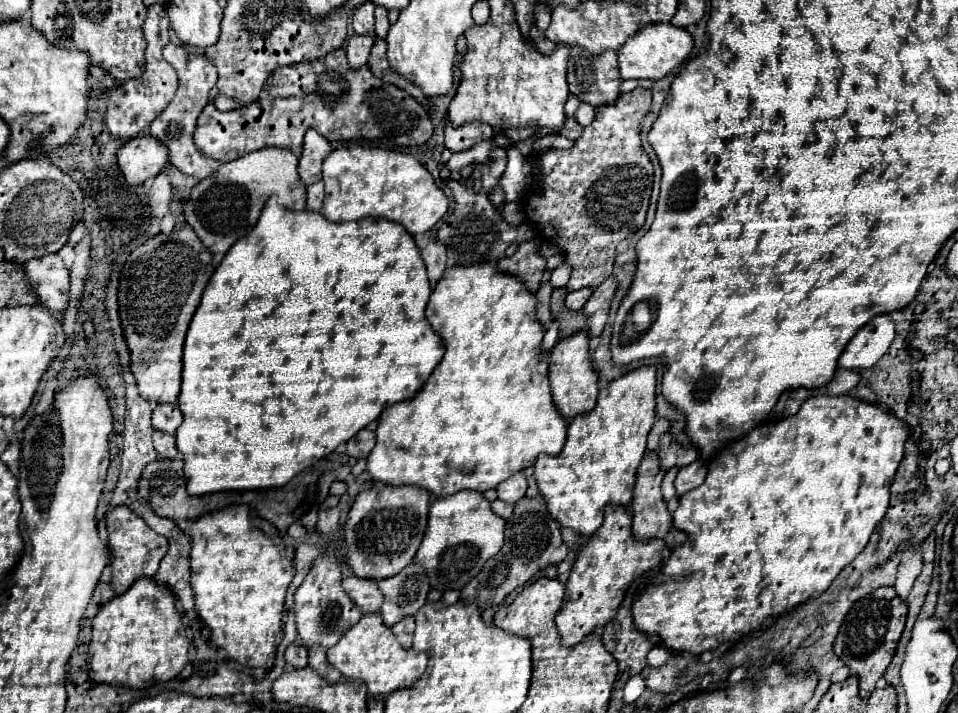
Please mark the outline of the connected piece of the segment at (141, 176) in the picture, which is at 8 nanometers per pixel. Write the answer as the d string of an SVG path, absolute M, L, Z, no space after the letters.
M140 134L118 150L118 166L126 182L136 186L146 178L160 174L168 162L168 156L170 152L162 142L156 142L150 134Z

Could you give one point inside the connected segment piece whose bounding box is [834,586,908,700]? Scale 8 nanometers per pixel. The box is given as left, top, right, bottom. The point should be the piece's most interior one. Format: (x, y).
(867, 640)

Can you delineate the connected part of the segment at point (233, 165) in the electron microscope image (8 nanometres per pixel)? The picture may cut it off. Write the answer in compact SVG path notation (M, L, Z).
M262 148L238 160L222 164L216 174L200 180L188 202L184 204L186 222L212 252L228 252L228 248L246 236L258 222L266 200L276 194L280 204L290 210L306 210L306 186L298 176L298 156L284 148Z

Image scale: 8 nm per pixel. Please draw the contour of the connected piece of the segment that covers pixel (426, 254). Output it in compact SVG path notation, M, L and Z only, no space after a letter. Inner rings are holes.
M430 242L424 250L422 250L422 258L426 262L426 270L428 270L428 278L432 288L436 286L436 282L440 280L440 276L446 272L446 248L442 242Z

